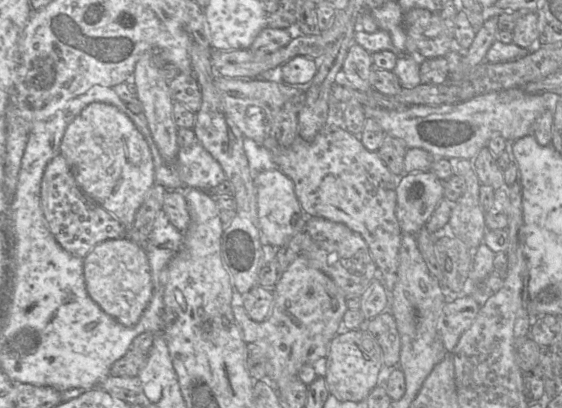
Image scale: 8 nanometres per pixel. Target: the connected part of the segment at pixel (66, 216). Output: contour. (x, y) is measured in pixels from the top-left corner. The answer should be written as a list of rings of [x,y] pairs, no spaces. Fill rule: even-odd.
[[[60,153],[44,170],[41,181],[41,207],[47,225],[58,244],[80,258],[84,258],[102,241],[126,237],[127,228],[111,213],[83,194],[76,184],[67,161]]]

